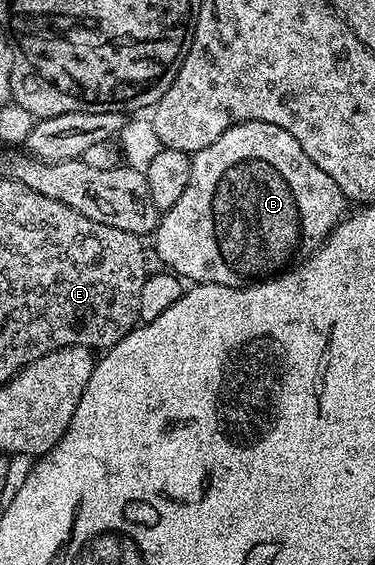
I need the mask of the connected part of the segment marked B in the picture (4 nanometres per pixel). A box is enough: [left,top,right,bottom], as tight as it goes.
[156,121,344,287]

